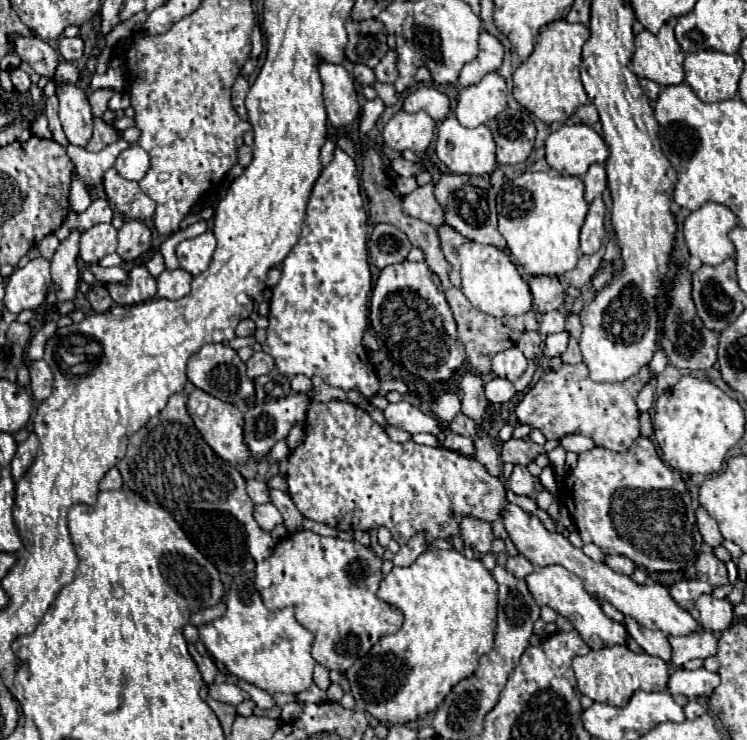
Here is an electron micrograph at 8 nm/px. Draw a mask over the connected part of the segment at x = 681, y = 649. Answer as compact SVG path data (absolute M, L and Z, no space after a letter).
M704 630L700 634L690 634L690 636L668 636L670 646L672 646L672 664L682 666L684 662L692 658L708 658L714 656L718 650L718 640L714 638L712 632Z

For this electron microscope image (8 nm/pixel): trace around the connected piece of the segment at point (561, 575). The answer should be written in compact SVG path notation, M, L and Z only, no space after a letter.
M552 564L552 566L542 566L542 568L536 568L532 574L528 574L528 578L524 578L526 584L528 584L528 590L530 594L534 596L536 604L538 606L550 606L554 608L558 614L566 616L574 628L580 632L580 636L584 638L584 642L592 648L592 650L600 650L604 646L610 646L610 644L624 644L626 646L626 628L618 622L614 622L612 618L608 618L600 604L584 590L582 586L582 580L578 576L574 576L572 572L564 570L562 566L558 564Z

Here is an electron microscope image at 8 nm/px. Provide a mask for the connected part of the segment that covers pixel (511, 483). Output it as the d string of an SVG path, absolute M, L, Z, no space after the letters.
M514 466L514 472L508 480L508 488L518 496L530 496L534 492L534 478L526 466Z

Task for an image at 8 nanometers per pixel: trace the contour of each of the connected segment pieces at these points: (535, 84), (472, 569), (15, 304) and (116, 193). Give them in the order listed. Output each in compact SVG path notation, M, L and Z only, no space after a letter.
M556 20L544 26L536 36L534 52L512 74L514 98L518 100L518 104L522 104L526 110L530 110L536 118L540 118L546 124L564 124L576 112L578 106L588 104L590 98L586 96L580 80L582 46L588 40L588 36L590 30L584 24Z
M426 550L414 564L406 568L394 566L392 572L382 578L378 598L402 610L404 624L396 634L384 636L376 646L372 646L368 656L354 662L346 670L346 678L358 710L372 714L376 720L386 724L406 724L434 712L450 694L454 684L474 674L480 656L492 650L496 634L498 584L476 558L468 560L456 550Z
M42 256L30 260L24 268L16 268L6 280L4 308L14 314L22 310L36 310L46 302L50 286L50 262Z
M114 168L104 174L104 190L110 204L114 204L116 210L126 218L146 220L154 216L156 204L140 190L138 182L122 178Z

